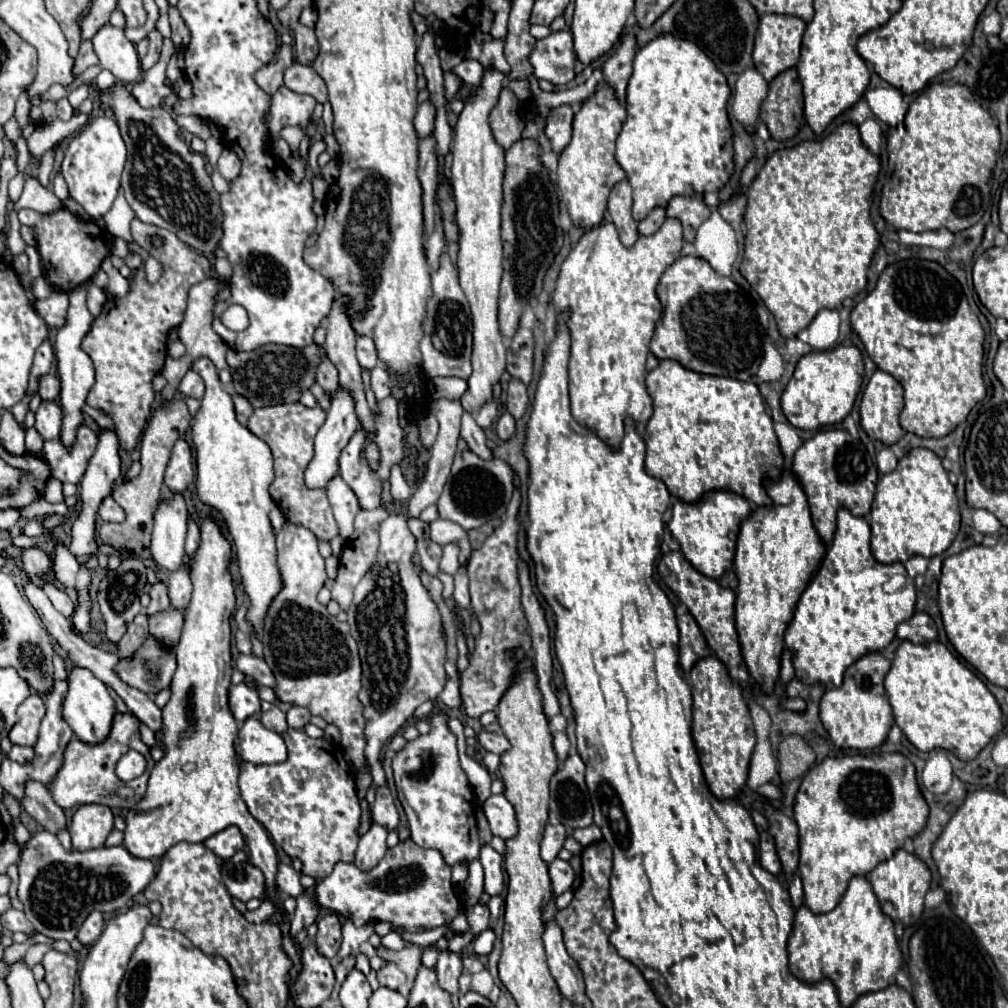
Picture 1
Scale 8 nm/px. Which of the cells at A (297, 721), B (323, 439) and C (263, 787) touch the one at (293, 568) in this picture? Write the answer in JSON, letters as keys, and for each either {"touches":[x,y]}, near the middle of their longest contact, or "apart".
{"A":{"touches":[302,707]},"B":"apart","C":{"touches":[346,758]}}

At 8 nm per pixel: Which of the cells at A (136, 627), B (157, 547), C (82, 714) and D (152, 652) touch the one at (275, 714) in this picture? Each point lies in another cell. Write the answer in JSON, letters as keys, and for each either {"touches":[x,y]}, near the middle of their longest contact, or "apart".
{"A":"apart","B":"apart","C":"apart","D":"apart"}

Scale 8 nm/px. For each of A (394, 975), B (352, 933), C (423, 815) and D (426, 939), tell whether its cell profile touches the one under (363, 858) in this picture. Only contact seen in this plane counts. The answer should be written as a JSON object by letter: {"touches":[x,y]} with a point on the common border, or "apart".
{"A":"apart","B":"apart","C":"apart","D":"apart"}

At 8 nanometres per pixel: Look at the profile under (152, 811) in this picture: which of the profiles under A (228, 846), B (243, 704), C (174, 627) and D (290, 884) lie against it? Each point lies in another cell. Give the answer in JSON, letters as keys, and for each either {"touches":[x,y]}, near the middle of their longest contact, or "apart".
{"A":{"touches":[227,827]},"B":{"touches":[230,708]},"C":{"touches":[180,630]},"D":{"touches":[275,879]}}

